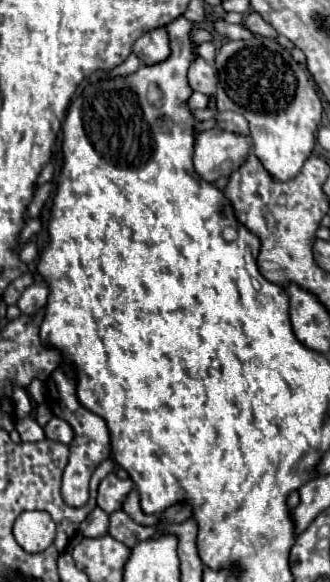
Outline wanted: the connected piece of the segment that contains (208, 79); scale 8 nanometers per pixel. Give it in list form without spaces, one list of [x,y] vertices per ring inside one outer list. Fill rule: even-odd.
[[[196,58],[196,60],[190,64],[188,80],[190,80],[190,86],[192,86],[194,90],[200,90],[200,92],[208,94],[208,96],[212,98],[212,100],[210,100],[210,106],[214,106],[214,96],[216,96],[214,66],[206,64],[204,58]]]

